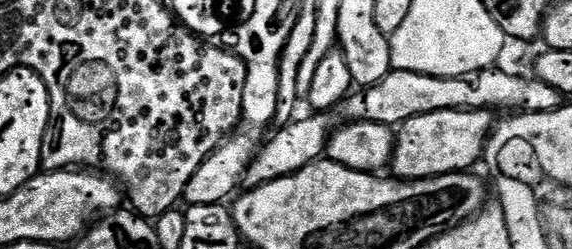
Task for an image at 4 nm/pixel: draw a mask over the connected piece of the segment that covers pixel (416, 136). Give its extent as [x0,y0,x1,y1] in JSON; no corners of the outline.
[391,110,494,180]

